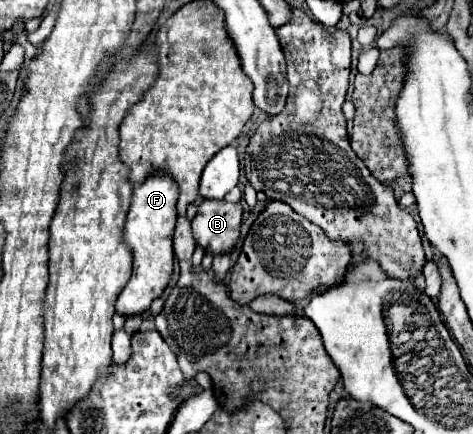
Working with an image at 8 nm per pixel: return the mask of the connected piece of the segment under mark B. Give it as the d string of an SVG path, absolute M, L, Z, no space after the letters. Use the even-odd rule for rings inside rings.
M205 199L191 223L197 245L205 247L205 253L219 255L229 253L239 239L243 207L241 203Z

